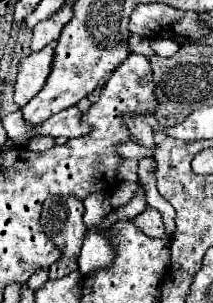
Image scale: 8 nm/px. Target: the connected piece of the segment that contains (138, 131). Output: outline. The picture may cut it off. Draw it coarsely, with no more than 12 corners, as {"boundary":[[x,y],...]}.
{"boundary":[[126,114],[126,124],[134,140],[154,146],[152,128],[142,116]]}

